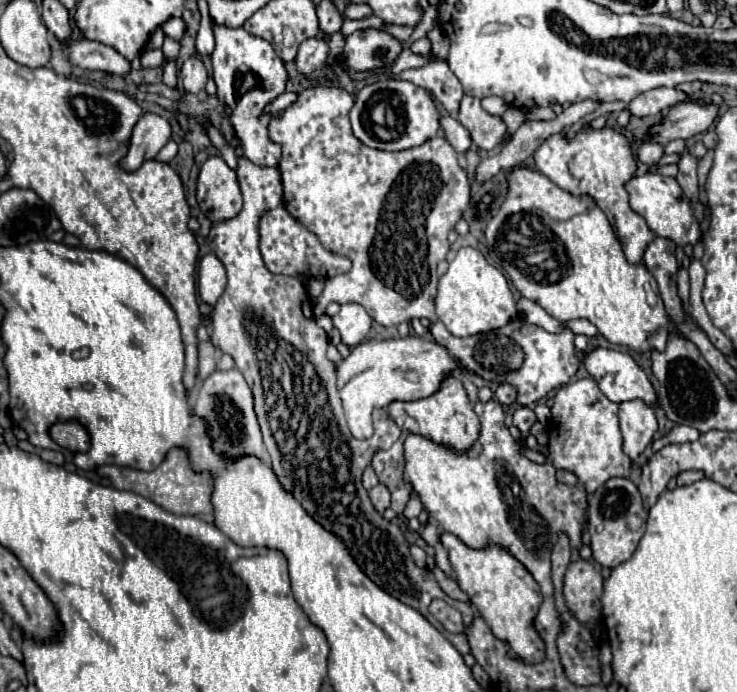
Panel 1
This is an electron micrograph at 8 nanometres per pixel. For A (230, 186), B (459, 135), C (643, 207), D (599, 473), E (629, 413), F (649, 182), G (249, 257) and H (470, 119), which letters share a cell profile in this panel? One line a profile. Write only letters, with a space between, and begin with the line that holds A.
A
B
C F
D
E
G
H

